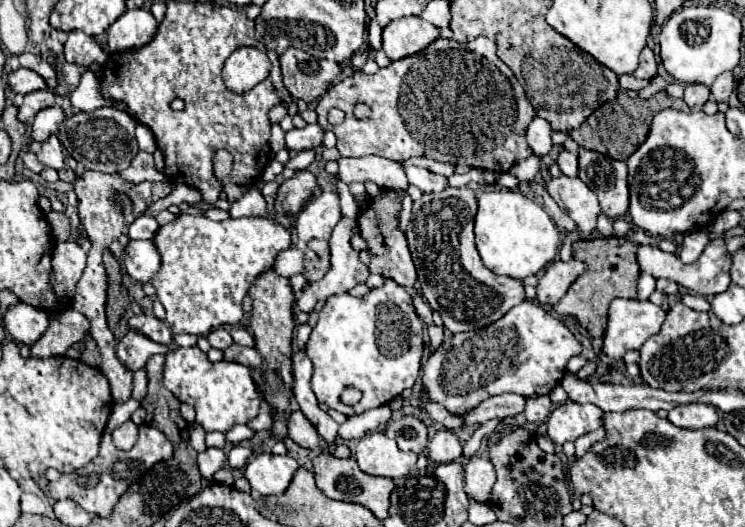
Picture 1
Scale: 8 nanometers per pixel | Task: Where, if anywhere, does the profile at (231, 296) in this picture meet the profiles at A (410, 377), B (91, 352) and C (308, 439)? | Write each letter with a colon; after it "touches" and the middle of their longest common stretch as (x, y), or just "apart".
A: apart
B: apart
C: apart

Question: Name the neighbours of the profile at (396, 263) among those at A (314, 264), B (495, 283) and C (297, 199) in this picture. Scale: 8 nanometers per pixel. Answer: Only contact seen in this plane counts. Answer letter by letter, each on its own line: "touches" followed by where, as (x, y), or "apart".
A: apart
B: touches (411, 255)
C: apart

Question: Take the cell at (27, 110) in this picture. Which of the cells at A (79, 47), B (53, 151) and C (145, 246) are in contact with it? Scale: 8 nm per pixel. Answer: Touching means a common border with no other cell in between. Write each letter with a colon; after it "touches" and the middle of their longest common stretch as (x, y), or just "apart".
A: apart
B: apart
C: apart

